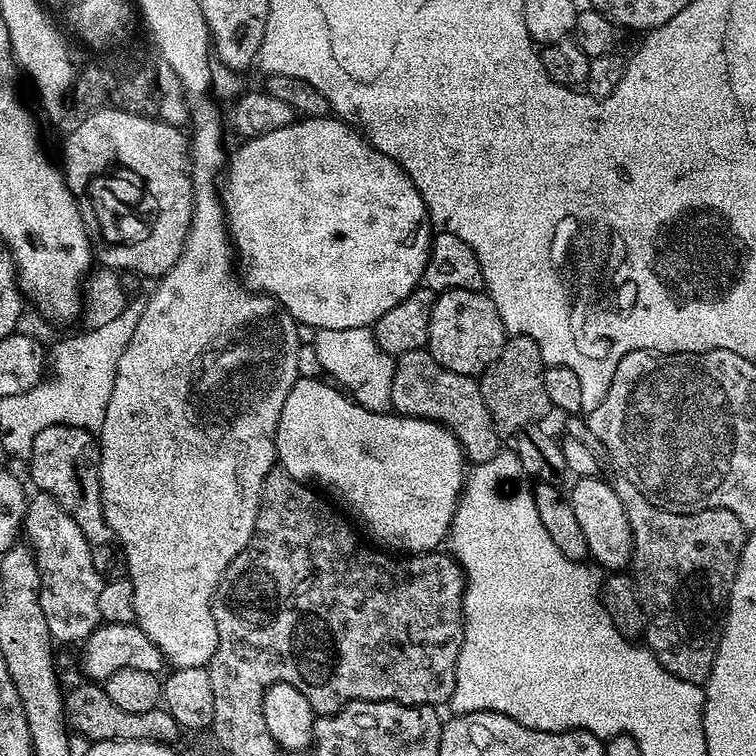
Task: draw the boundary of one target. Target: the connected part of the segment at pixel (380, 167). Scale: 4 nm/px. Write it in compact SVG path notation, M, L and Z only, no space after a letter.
M331 115L298 118L290 126L284 126L282 130L253 136L241 144L244 145L237 150L233 160L231 157L226 168L228 182L226 186L224 185L224 201L235 243L239 251L241 248L244 254L242 280L251 291L272 296L289 312L297 324L305 323L317 330L321 328L346 330L367 328L375 324L378 318L382 318L382 314L386 314L386 310L398 306L398 302L402 302L402 298L411 294L423 281L424 271L432 254L434 237L434 225L428 216L428 206L412 179L404 173L400 163L379 152L353 125Z

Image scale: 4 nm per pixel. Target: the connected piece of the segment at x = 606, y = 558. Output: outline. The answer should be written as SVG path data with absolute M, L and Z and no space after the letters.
M582 476L575 481L572 492L570 488L570 499L574 506L574 515L578 517L578 527L582 534L586 534L588 543L588 555L601 569L609 568L607 571L612 574L620 574L632 563L632 530L630 518L626 518L626 510L622 502L618 502L618 494L612 489L611 483L600 476Z

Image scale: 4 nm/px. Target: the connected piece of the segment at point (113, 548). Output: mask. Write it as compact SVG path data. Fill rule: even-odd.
M59 424L46 426L38 438L34 438L32 455L32 480L39 491L50 494L78 522L82 534L86 534L92 548L94 566L100 571L105 581L119 580L128 571L124 561L124 549L116 541L106 518L102 514L102 494L100 493L100 449L93 433L85 428L75 428Z

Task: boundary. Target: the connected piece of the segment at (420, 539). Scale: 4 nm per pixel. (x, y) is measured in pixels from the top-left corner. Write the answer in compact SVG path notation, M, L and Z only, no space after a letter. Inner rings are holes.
M297 379L290 394L286 394L275 435L279 467L301 484L323 490L333 501L341 500L368 527L377 545L396 554L437 551L448 539L464 491L466 457L458 438L433 420L402 416L391 410L366 410L339 387L322 381Z

